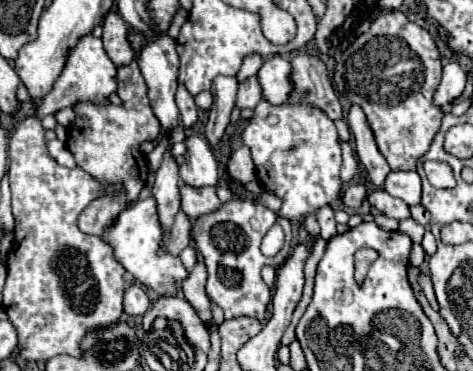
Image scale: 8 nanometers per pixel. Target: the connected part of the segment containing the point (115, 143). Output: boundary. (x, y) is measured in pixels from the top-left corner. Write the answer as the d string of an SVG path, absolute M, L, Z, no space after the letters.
M130 27L128 41L130 41L136 57L130 65L118 67L116 79L118 79L118 97L122 99L122 105L96 105L92 101L78 101L74 105L76 119L68 127L66 147L74 155L76 165L100 181L124 183L124 189L126 189L124 195L92 201L80 213L78 227L80 227L80 231L90 233L90 235L102 235L102 229L106 229L106 221L110 221L110 217L114 217L114 213L120 213L128 203L138 199L142 187L146 185L146 177L148 177L148 161L146 161L144 153L140 151L140 145L144 141L158 141L158 137L162 133L162 125L160 125L158 117L154 115L150 99L148 99L148 85L146 85L142 71L138 67L138 55L146 47L148 35Z

